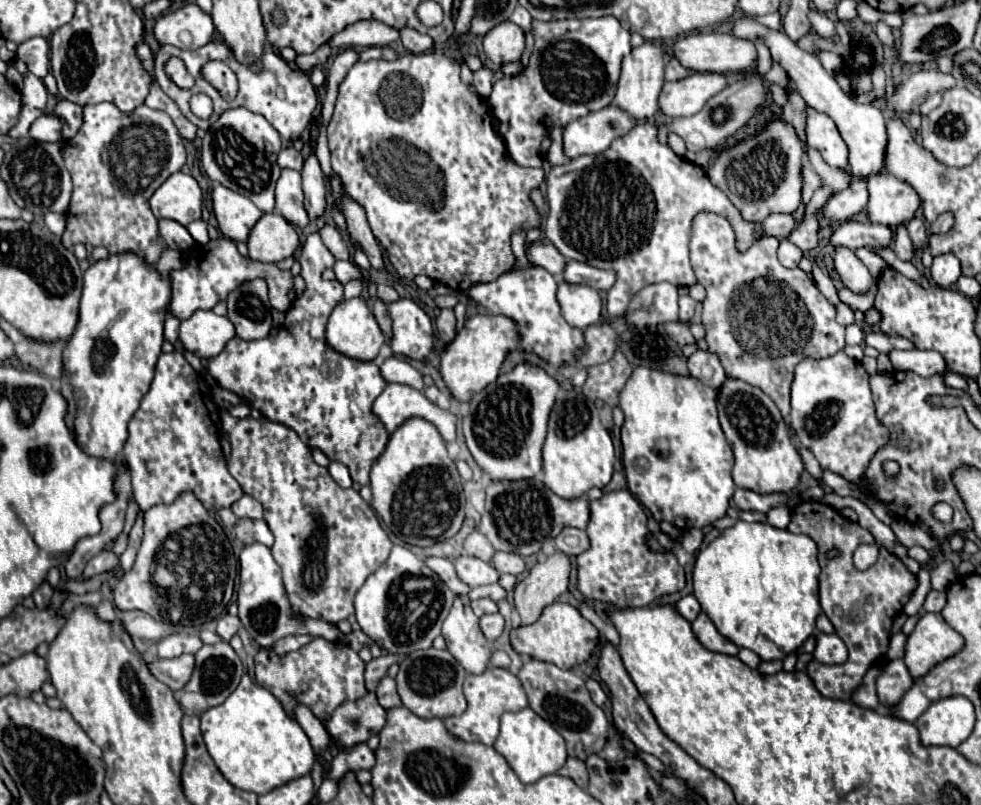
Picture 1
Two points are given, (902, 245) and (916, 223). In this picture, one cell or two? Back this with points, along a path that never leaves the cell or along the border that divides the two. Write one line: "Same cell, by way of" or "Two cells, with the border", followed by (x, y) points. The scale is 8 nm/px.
Two cells, with the border (905, 225), (907, 227), (907, 230), (909, 231), (910, 239), (913, 241), (914, 249), (916, 249)

